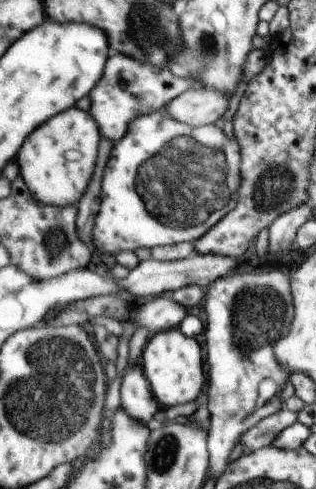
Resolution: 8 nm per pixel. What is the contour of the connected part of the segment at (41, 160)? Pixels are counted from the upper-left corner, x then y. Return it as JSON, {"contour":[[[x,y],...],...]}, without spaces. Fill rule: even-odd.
{"contour":[[[67,109],[67,113],[59,113],[53,117],[23,145],[23,153],[17,157],[19,175],[31,190],[35,201],[51,207],[69,207],[82,200],[85,187],[89,187],[94,179],[98,165],[99,127],[95,119],[81,109]]]}

